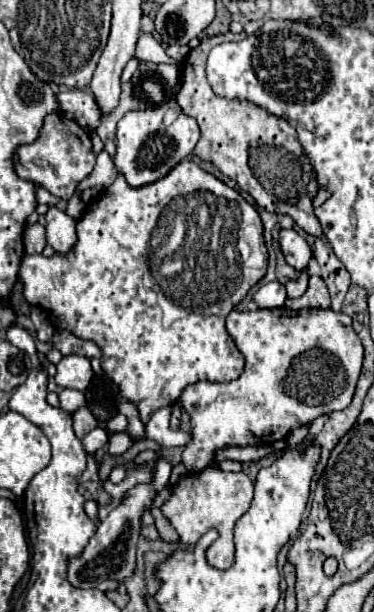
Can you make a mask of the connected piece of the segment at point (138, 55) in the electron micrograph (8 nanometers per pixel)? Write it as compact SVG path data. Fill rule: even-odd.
M150 34L140 36L140 40L136 44L134 58L140 60L140 62L153 62L155 64L170 63L174 64L178 69L181 68L181 63L176 62L172 58L168 58L166 52L164 52L164 48Z

